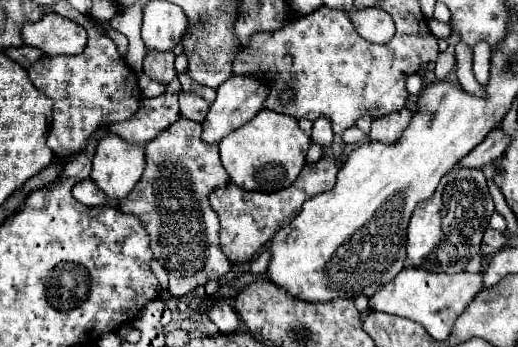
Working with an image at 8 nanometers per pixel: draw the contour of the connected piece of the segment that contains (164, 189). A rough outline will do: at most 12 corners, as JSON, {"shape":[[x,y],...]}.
{"shape":[[202,123],[146,143],[118,207],[138,215],[172,297],[230,271],[208,193],[230,181]]}

